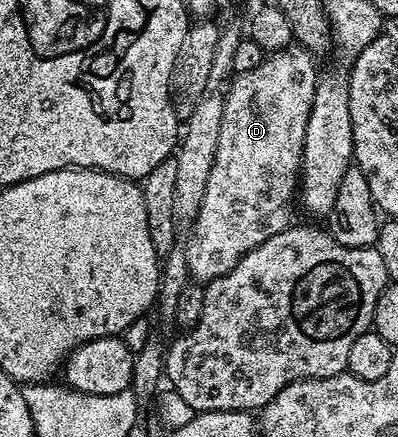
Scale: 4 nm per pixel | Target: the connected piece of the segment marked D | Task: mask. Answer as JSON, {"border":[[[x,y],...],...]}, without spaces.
{"border":[[[282,48],[269,53],[260,66],[237,73],[231,80],[228,98],[224,102],[220,142],[216,146],[212,174],[208,174],[204,200],[200,202],[194,227],[188,232],[190,241],[184,244],[188,270],[195,281],[209,282],[228,274],[236,262],[256,250],[256,246],[291,227],[290,211],[294,204],[296,208],[296,197],[300,192],[304,134],[319,74],[319,69],[314,68],[314,60],[315,57],[305,48]]]}

